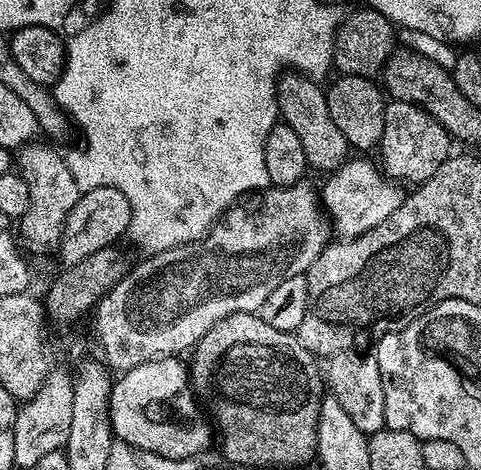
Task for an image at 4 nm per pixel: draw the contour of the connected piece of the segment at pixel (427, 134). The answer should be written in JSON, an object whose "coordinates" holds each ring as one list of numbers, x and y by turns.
{"coordinates":[[388,102,383,108,383,136,379,138,377,154,386,178,396,184,418,185,431,179,433,173,449,157,453,140,447,130,432,115,412,103]]}

